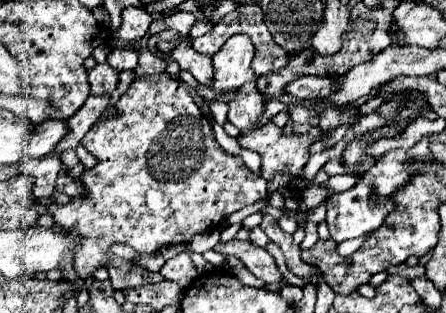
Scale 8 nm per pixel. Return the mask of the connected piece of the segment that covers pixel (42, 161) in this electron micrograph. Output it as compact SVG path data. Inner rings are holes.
M47 154L43 158L29 158L19 164L21 172L35 178L35 198L49 198L55 190L55 180L63 168L59 154Z

